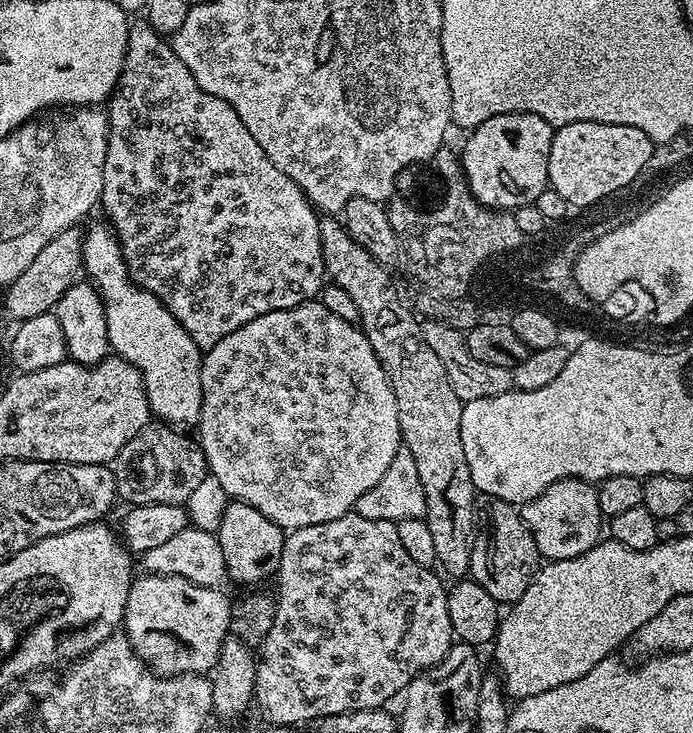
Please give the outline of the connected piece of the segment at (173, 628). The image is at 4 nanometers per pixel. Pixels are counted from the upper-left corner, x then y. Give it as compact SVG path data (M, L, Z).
M137 575L126 598L123 631L133 648L157 673L166 676L211 673L220 657L222 642L230 634L232 626L234 604L233 601L228 601L224 594L221 589L207 588L181 576Z

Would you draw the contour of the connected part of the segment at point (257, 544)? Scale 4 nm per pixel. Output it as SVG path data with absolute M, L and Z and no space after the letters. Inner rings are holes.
M232 500L222 514L220 528L215 531L222 546L222 554L226 558L229 581L236 584L260 584L277 575L280 570L282 546L285 529L279 528L262 510L254 510L254 506L244 504L240 500Z

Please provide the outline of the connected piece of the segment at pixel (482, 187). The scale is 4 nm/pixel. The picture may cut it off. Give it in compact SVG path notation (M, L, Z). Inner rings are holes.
M529 112L491 116L471 129L464 144L462 167L472 197L485 208L497 210L515 210L535 204L538 194L549 187L548 163L553 131L552 125Z

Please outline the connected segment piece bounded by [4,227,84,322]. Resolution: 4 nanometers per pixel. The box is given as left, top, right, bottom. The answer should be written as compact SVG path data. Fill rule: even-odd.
M79 227L67 228L46 242L40 253L22 270L14 283L7 285L4 296L4 312L12 322L38 318L38 314L46 314L55 309L57 302L70 290L70 286L78 283L84 266L84 232Z

